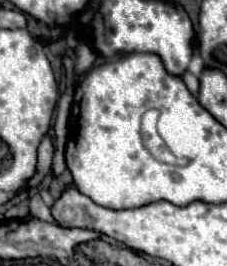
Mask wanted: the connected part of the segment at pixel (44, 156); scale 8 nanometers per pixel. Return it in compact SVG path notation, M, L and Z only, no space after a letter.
M44 137L44 141L40 143L40 149L38 149L38 169L36 169L36 175L28 181L27 190L33 188L34 185L38 185L50 173L52 155L54 155L52 141L50 141L50 137Z

